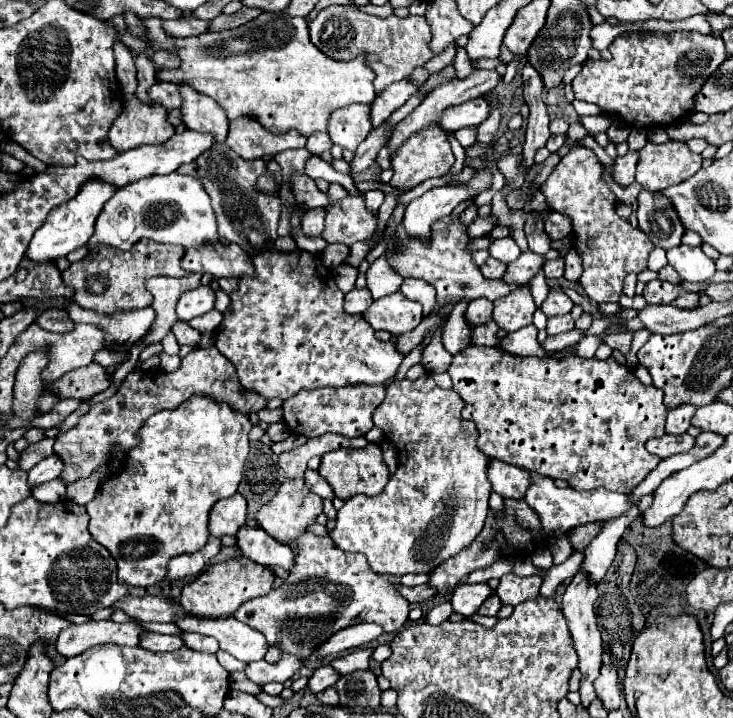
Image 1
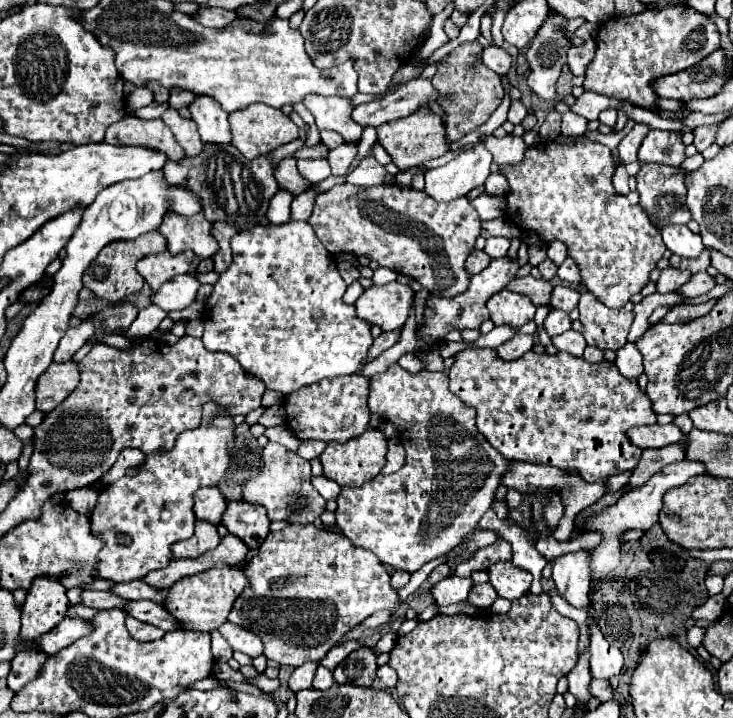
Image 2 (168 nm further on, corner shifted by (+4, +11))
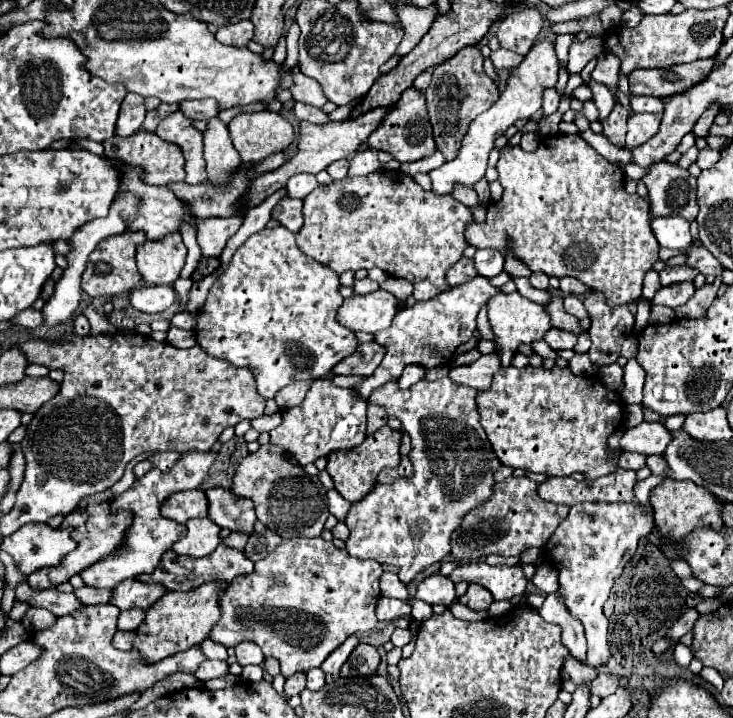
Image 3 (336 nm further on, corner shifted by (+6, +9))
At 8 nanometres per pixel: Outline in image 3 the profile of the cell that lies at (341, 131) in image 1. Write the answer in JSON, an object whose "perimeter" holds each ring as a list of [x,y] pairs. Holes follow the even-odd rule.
{"perimeter":[[[300,65],[292,67],[292,81],[294,83],[290,87],[290,93],[294,99],[308,103],[308,105],[316,105],[316,107],[322,107],[326,103],[326,97],[322,95],[322,89],[318,87],[318,83],[314,83],[314,79],[302,75]]]}

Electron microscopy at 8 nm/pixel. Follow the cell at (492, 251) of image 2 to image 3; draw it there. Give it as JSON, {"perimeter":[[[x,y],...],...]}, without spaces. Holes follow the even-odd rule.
{"perimeter":[[[482,249],[482,251],[476,251],[476,255],[474,255],[474,267],[476,267],[478,275],[492,279],[492,277],[502,273],[504,257],[498,255],[498,251]]]}

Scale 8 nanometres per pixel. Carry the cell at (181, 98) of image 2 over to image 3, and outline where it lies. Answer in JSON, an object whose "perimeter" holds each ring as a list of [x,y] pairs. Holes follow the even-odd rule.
{"perimeter":[[[198,99],[198,101],[182,101],[180,111],[190,119],[212,119],[220,113],[216,99]]]}

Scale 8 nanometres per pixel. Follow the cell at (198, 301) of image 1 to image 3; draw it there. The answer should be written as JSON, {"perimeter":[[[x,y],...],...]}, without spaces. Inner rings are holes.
{"perimeter":[[[138,285],[130,293],[130,305],[144,313],[160,313],[174,303],[174,287],[166,285]]]}

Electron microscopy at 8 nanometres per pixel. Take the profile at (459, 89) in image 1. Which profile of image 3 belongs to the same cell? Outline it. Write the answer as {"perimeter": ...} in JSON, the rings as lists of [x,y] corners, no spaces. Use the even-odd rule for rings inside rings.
{"perimeter":[[[498,49],[498,51],[494,51],[490,55],[490,59],[492,59],[496,69],[514,69],[514,67],[518,67],[522,63],[524,57],[514,53],[514,51],[510,51],[510,49]]]}

